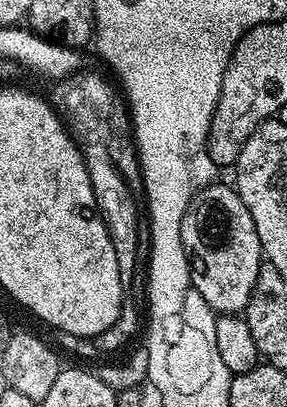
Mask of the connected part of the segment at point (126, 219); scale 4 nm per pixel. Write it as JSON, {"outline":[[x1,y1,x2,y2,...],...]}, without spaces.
{"outline":[[106,137,97,139,94,150,82,148,82,158,85,159,89,182,92,185,93,198,96,199,97,207,102,214,102,221,106,225,113,250,116,251,117,266,120,270,120,285,123,294,130,294,134,285,134,273,138,263,138,245,140,243,140,221,136,207,135,192,125,182,119,168,114,167,110,143]]}

